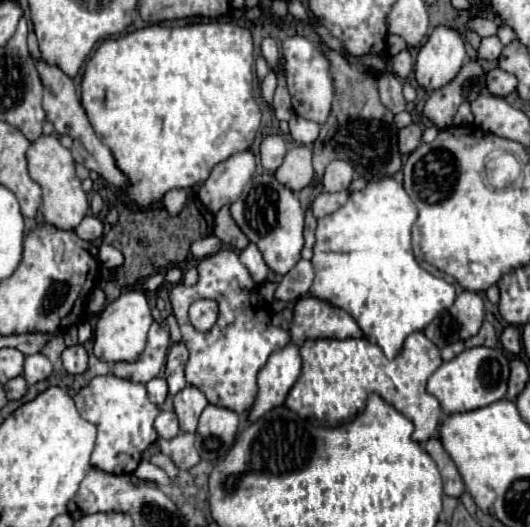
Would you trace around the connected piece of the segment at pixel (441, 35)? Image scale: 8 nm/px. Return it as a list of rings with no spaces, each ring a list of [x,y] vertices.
[[[436,27],[428,41],[420,47],[414,77],[418,87],[432,93],[448,85],[464,65],[464,41],[462,35],[450,27]]]

